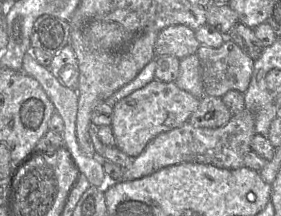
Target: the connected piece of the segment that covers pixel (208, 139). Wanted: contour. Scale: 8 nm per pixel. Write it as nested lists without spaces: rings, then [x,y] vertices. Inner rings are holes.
[[[244,109],[218,128],[203,128],[186,122],[173,130],[160,133],[143,149],[128,168],[124,168],[120,181],[131,181],[149,176],[165,167],[181,163],[208,164],[223,169],[244,167],[245,156],[252,151],[251,140],[256,134],[255,115]]]

